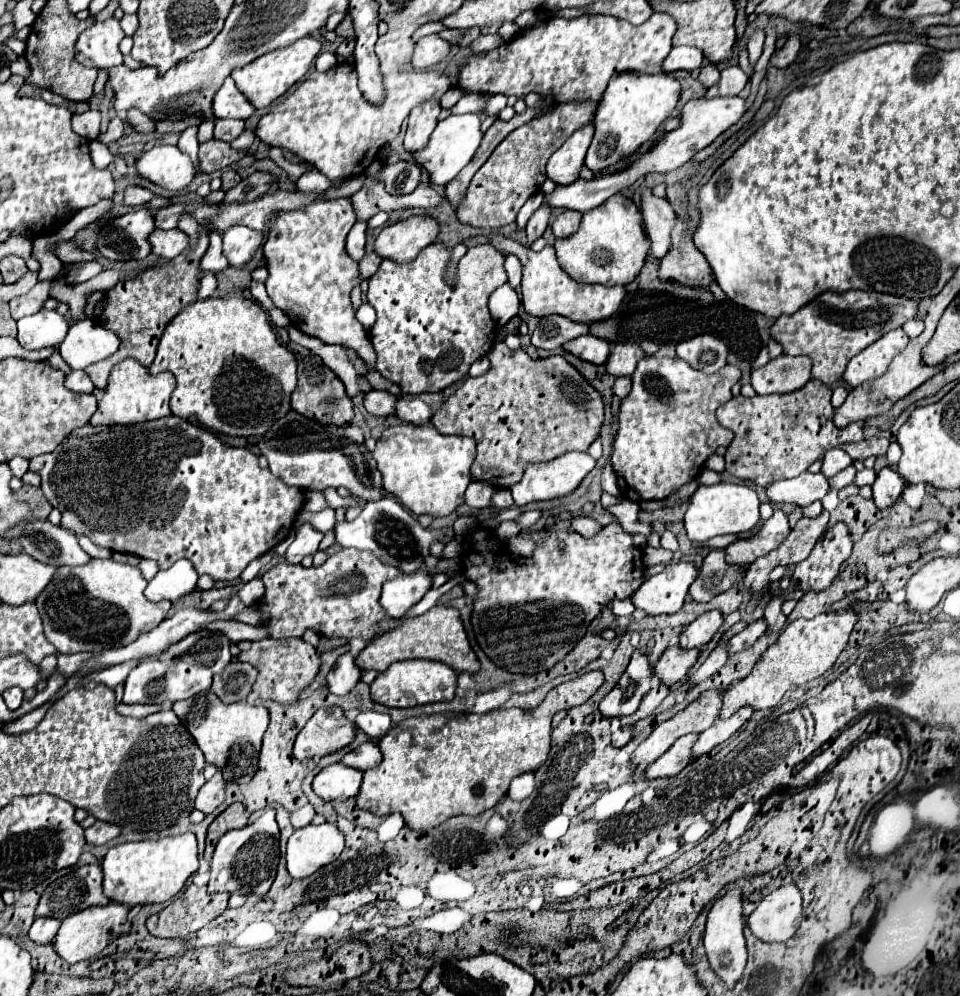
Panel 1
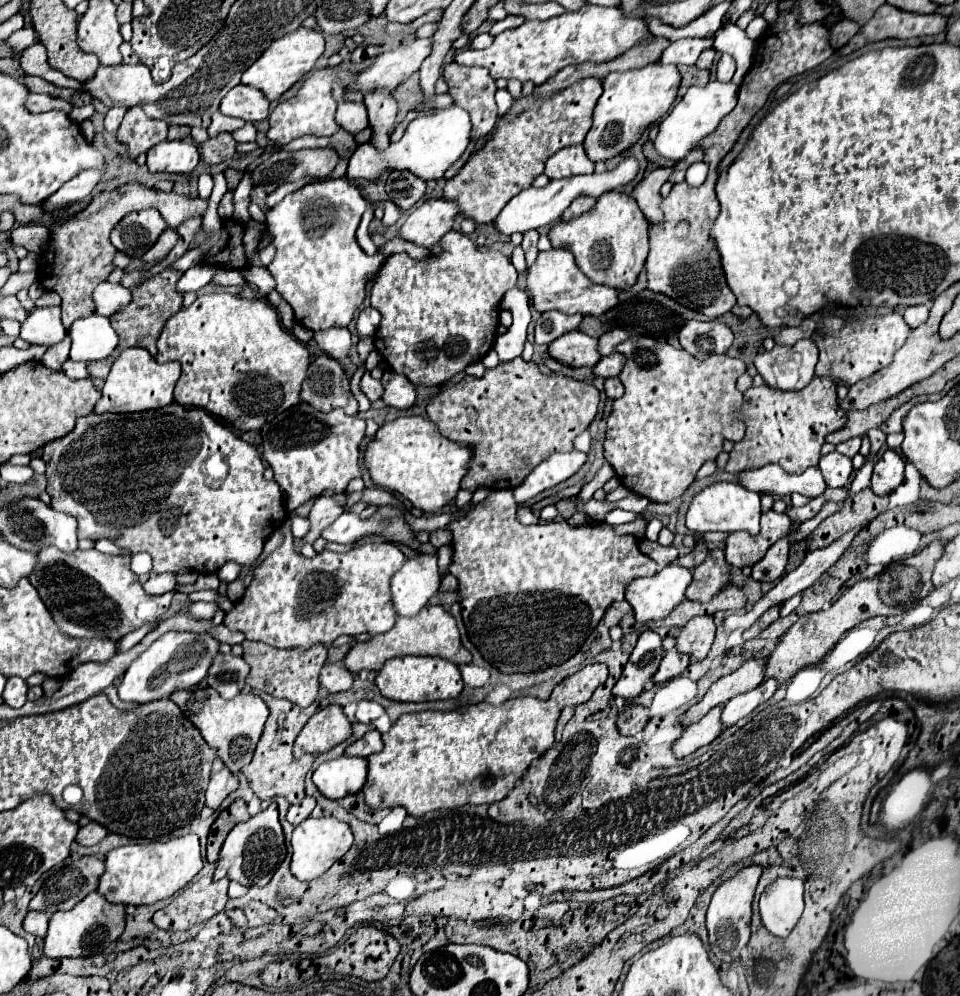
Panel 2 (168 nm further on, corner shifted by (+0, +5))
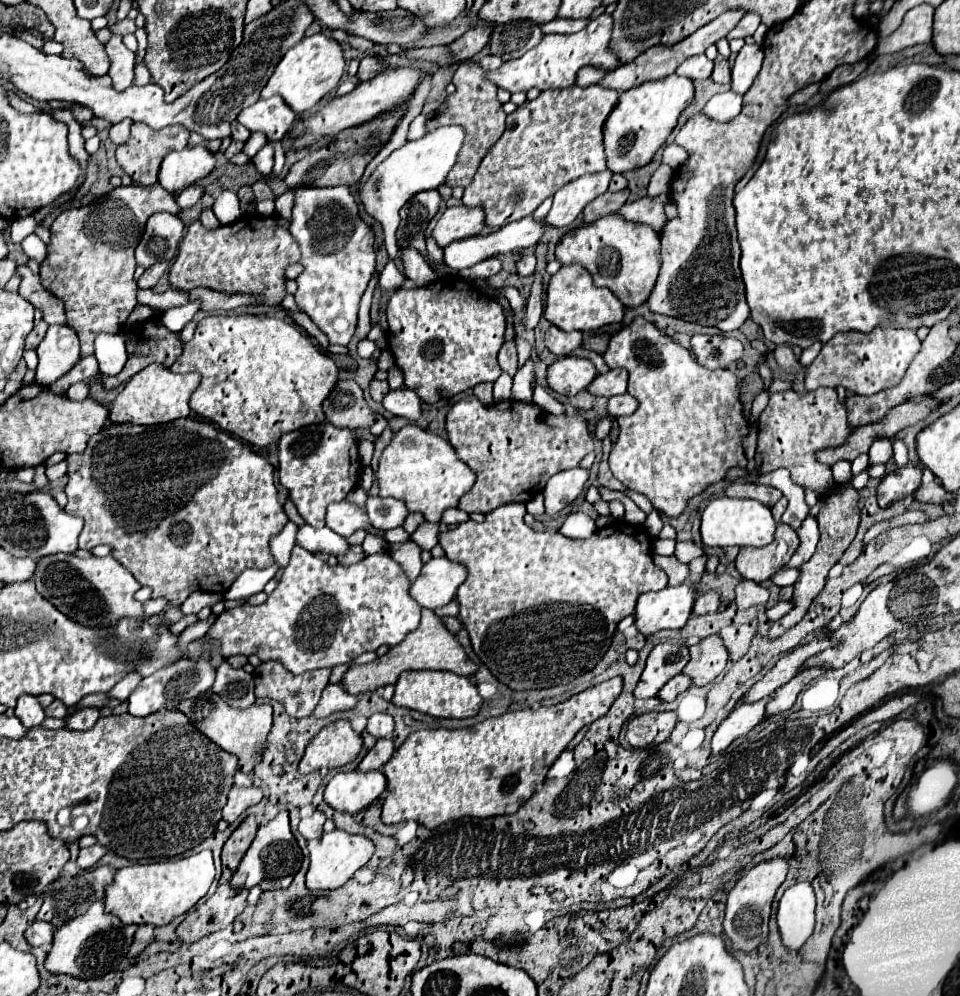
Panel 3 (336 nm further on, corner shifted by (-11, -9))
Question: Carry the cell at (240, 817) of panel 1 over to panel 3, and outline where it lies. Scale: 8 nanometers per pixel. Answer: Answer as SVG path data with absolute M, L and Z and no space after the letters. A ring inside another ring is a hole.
M247 816L239 824L239 828L229 836L229 840L225 842L223 854L221 854L221 860L223 860L223 874L221 874L221 880L219 880L221 884L231 880L231 876L237 870L243 854L251 846L251 842L253 842L253 838L257 834L257 828L259 828L259 824L257 824L255 816Z

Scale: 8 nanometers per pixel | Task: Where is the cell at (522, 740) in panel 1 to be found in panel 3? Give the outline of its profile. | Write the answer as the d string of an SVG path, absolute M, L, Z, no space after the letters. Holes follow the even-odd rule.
M611 678L549 708L537 708L537 710L525 708L525 710L505 712L501 716L487 718L473 728L415 730L399 746L393 758L383 766L383 774L387 772L387 800L383 804L381 820L385 824L415 820L425 828L437 828L447 820L463 816L491 818L501 814L515 814L521 808L521 804L525 804L531 798L535 786L545 780L547 770L559 758L559 754L569 746L573 736L583 726L589 726L593 720L609 712L611 704L621 694L621 688L623 688L623 678Z

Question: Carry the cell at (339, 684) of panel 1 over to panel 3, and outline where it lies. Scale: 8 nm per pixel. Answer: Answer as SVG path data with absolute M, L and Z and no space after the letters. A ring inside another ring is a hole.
M329 684L321 694L321 700L319 700L317 708L313 710L313 716L315 718L327 718L333 712L351 710L355 706L355 702L357 702L357 698L347 694L341 684Z

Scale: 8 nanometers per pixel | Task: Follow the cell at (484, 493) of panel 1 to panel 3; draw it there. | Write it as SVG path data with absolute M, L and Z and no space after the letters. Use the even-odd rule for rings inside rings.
M451 508L451 510L443 512L443 520L441 520L441 522L445 522L447 526L451 526L451 524L467 522L467 520L469 520L469 514L467 514L467 512L461 512L461 510L457 510L457 508Z

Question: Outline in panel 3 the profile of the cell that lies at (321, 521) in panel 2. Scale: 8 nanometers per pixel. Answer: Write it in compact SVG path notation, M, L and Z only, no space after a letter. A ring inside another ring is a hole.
M347 500L331 502L327 506L327 526L343 538L351 536L355 530L365 530L365 532L371 532L377 536L383 536L383 532L385 532L371 524L371 520L363 508L359 508L353 502L347 502Z

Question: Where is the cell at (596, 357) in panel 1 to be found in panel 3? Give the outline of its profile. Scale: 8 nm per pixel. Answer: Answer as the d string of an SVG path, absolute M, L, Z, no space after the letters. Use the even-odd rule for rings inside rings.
M559 358L547 368L547 384L553 392L575 396L597 376L595 366L585 358Z

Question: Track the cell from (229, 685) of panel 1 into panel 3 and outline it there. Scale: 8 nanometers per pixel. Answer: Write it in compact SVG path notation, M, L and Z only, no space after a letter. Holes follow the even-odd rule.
M221 662L215 668L215 682L211 690L219 694L229 706L235 708L249 708L255 704L255 694L253 694L253 676L247 674L243 668L235 670L231 668L229 662Z

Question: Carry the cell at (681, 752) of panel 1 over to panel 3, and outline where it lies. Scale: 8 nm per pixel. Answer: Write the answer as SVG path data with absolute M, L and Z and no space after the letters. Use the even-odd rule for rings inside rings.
M771 696L761 698L757 702L739 702L735 710L725 718L725 722L717 728L711 748L713 752L723 752L733 740L745 736L749 730L753 730L763 718L765 718L765 706L771 700Z

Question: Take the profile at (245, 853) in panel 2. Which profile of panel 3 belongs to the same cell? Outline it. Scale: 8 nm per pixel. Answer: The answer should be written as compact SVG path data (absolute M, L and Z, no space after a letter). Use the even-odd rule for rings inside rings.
M283 810L279 812L277 818L273 818L269 824L259 826L257 836L253 840L253 844L249 846L247 854L243 856L237 872L231 878L231 886L233 888L253 888L253 886L261 886L263 890L279 890L279 888L287 888L293 880L293 876L299 872L301 868L301 848L293 836L291 842L291 828L289 828L289 812Z

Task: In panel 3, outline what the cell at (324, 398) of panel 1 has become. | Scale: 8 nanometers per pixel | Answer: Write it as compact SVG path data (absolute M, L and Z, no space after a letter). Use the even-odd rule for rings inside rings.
M353 380L337 382L323 404L323 412L333 426L349 430L369 428L377 420L377 412L367 406L361 388Z

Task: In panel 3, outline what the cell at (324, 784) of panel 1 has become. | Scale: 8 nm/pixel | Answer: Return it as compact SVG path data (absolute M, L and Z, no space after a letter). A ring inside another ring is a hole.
M381 770L341 772L329 780L325 788L325 802L333 810L357 814L373 804L383 790L385 776Z

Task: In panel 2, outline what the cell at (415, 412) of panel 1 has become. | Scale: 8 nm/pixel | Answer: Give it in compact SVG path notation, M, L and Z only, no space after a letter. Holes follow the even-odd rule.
M384 370L382 386L384 386L382 400L386 402L386 406L392 406L396 410L408 410L414 406L414 402L416 402L414 384L408 382L404 376L400 376L392 370Z

